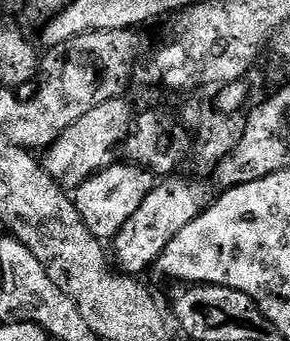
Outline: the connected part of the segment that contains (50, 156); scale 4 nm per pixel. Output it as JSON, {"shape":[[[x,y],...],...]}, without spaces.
{"shape":[[[117,96],[106,104],[98,104],[94,112],[86,112],[86,116],[70,124],[64,135],[53,146],[49,146],[43,155],[44,169],[57,184],[64,187],[65,191],[75,191],[76,187],[82,185],[92,175],[117,165],[118,151],[132,133],[134,125],[134,113],[132,114],[131,108],[122,98]]]}

